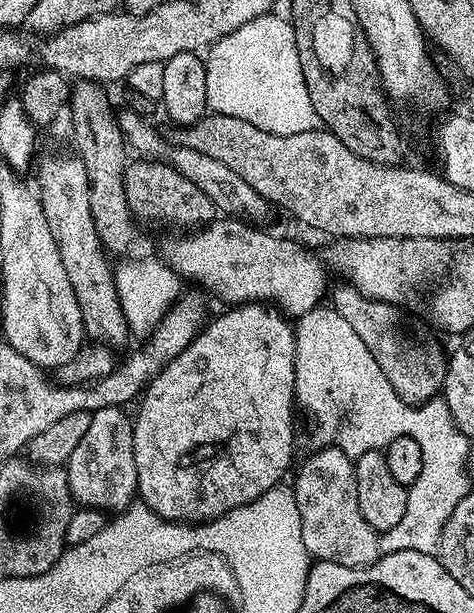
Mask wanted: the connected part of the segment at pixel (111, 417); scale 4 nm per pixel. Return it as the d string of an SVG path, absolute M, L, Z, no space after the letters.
M103 407L95 411L91 424L83 435L75 451L71 451L65 474L69 480L69 493L78 506L102 511L122 511L128 508L137 497L137 472L135 471L135 447L133 446L133 421L125 414L124 408Z

